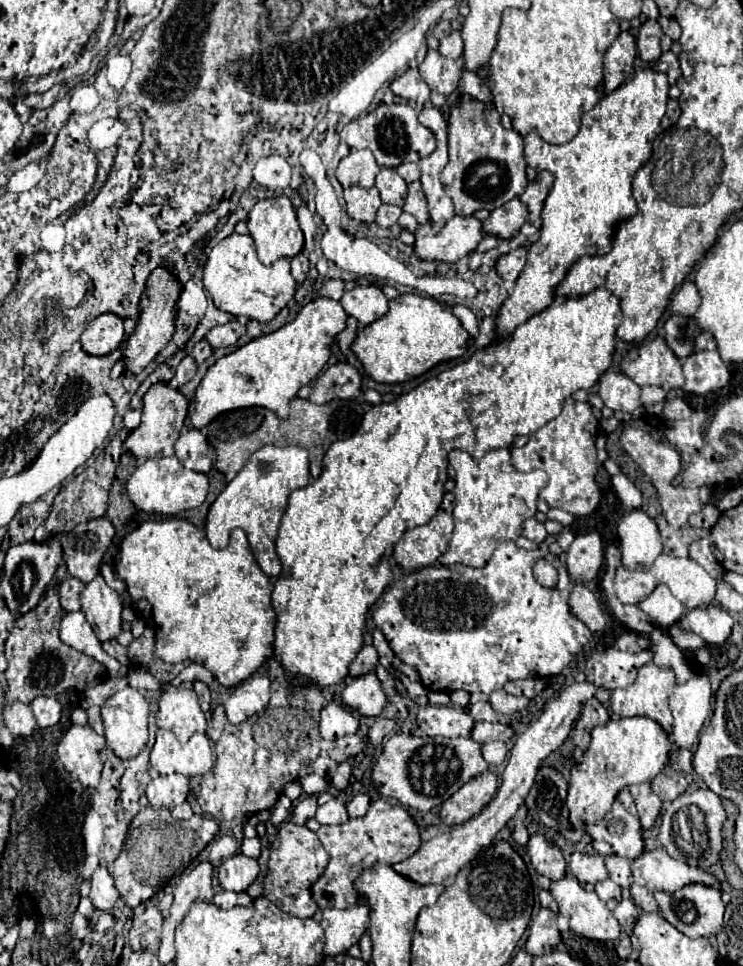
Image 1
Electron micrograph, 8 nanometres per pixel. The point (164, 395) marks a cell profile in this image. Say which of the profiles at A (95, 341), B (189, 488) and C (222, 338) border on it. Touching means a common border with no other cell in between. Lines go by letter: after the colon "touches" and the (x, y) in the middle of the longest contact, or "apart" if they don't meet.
A: apart
B: touches (155, 457)
C: apart

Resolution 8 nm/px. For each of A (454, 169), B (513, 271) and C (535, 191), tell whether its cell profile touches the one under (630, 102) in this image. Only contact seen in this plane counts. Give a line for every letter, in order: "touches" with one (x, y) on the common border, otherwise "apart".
A: touches (523, 151)
B: touches (524, 264)
C: touches (547, 195)

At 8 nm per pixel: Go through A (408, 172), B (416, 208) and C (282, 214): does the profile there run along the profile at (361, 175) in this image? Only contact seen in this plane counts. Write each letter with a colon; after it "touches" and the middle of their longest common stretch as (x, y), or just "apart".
A: apart
B: apart
C: apart

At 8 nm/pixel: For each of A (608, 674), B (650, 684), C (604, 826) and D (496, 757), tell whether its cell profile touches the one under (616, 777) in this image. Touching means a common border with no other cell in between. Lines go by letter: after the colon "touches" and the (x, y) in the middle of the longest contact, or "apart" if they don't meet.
A: apart
B: touches (646, 717)
C: touches (604, 816)
D: apart

